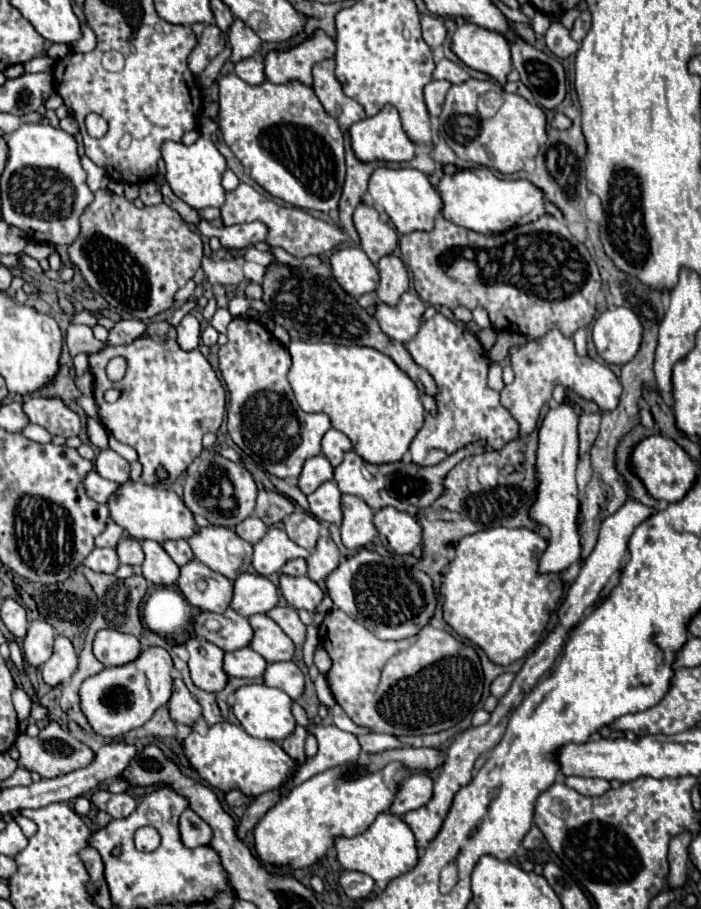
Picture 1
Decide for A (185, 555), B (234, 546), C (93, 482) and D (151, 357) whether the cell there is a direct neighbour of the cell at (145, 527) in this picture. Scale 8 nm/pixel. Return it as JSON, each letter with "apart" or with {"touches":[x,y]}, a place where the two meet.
{"A":{"touches":[173,539]},"B":{"touches":[192,533]},"C":{"touches":[112,493]},"D":{"touches":[156,483]}}

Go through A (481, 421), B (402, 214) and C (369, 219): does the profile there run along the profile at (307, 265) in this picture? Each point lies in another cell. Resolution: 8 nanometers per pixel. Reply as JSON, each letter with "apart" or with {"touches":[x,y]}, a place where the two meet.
{"A":{"touches":[422,367]},"B":"apart","C":"apart"}

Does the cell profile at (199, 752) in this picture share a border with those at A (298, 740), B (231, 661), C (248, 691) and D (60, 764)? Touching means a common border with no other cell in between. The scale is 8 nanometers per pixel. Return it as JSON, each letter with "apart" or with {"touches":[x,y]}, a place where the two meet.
{"A":{"touches":[288,753]},"B":"apart","C":{"touches":[257,737]},"D":"apart"}

